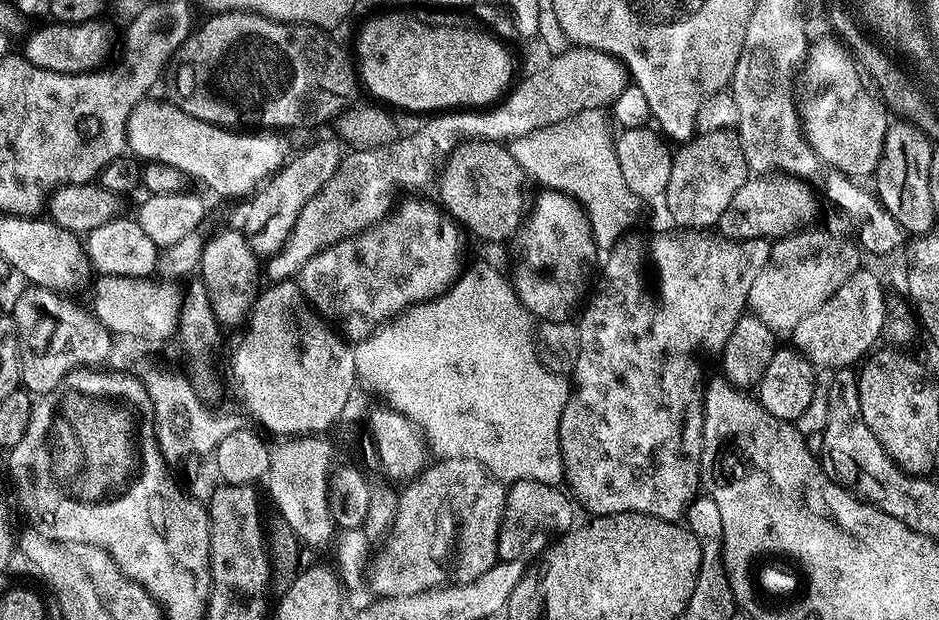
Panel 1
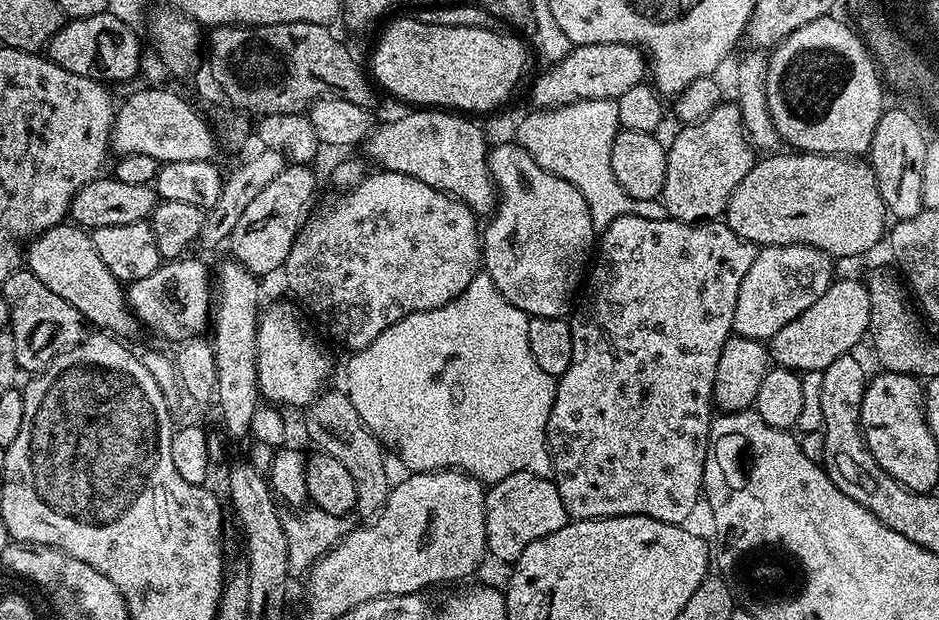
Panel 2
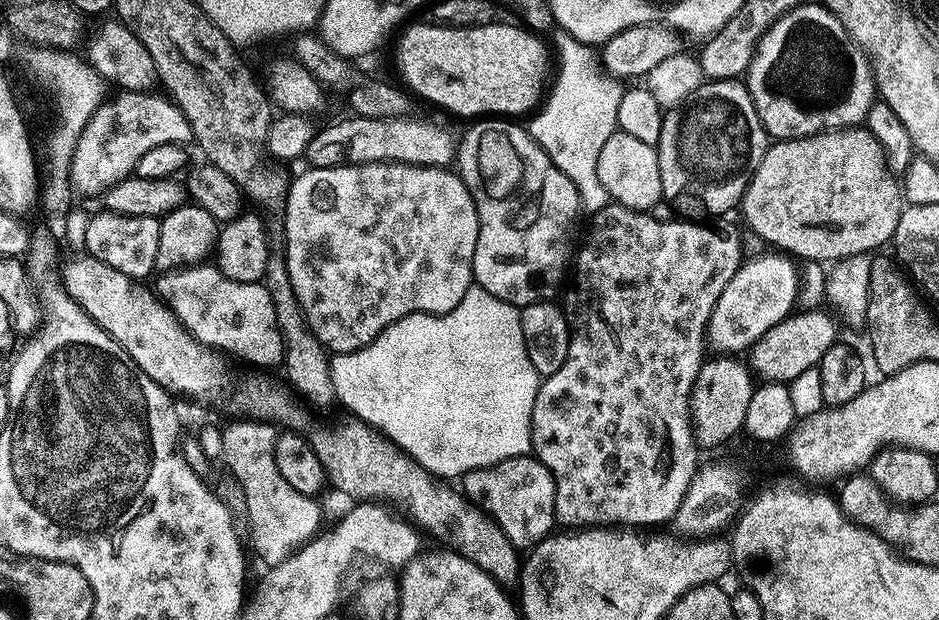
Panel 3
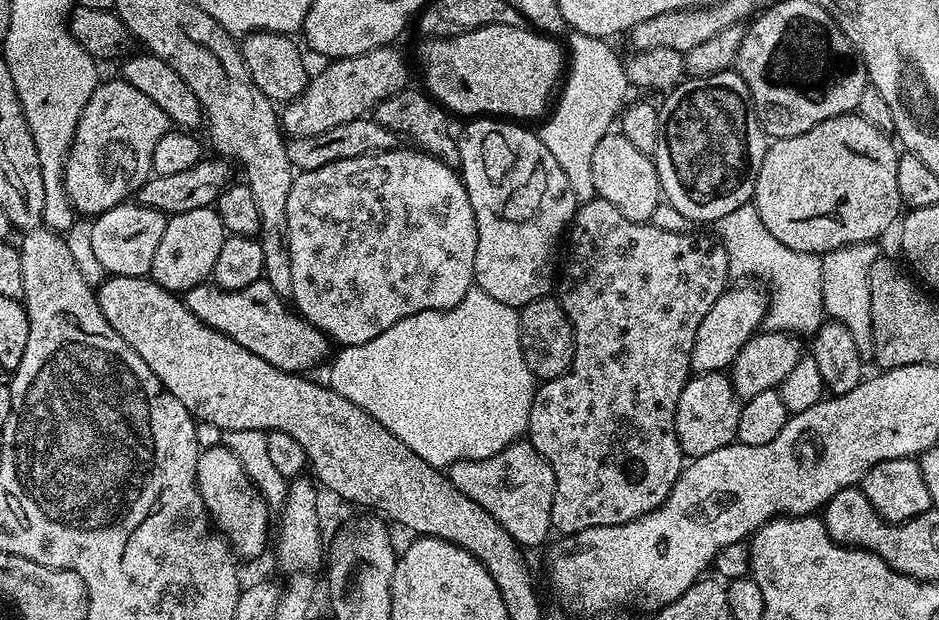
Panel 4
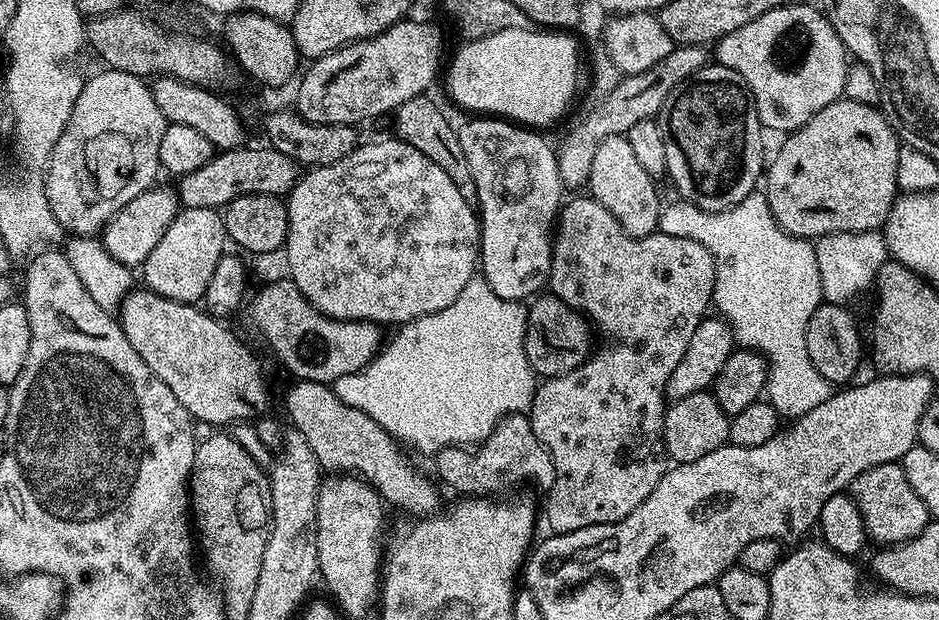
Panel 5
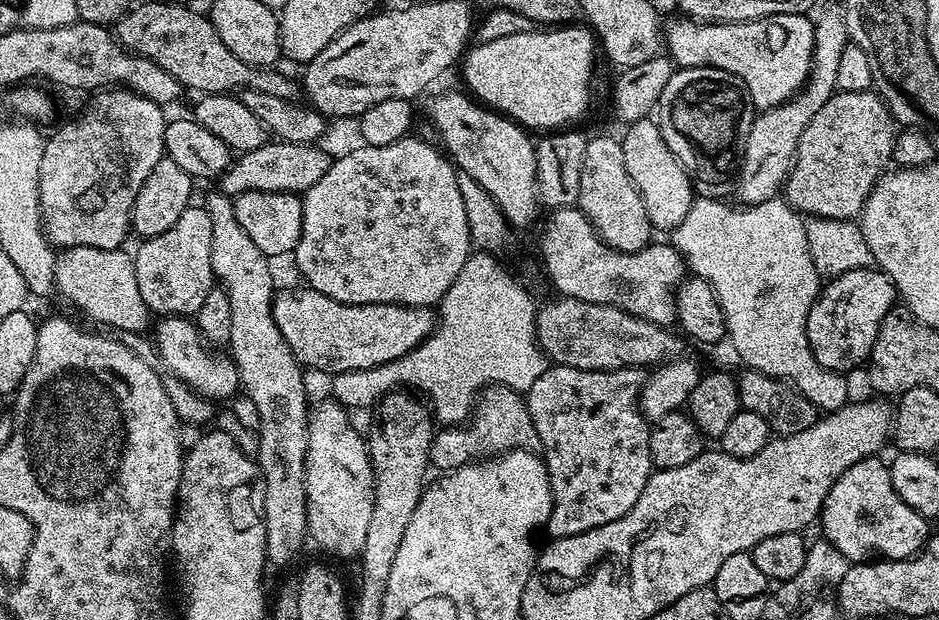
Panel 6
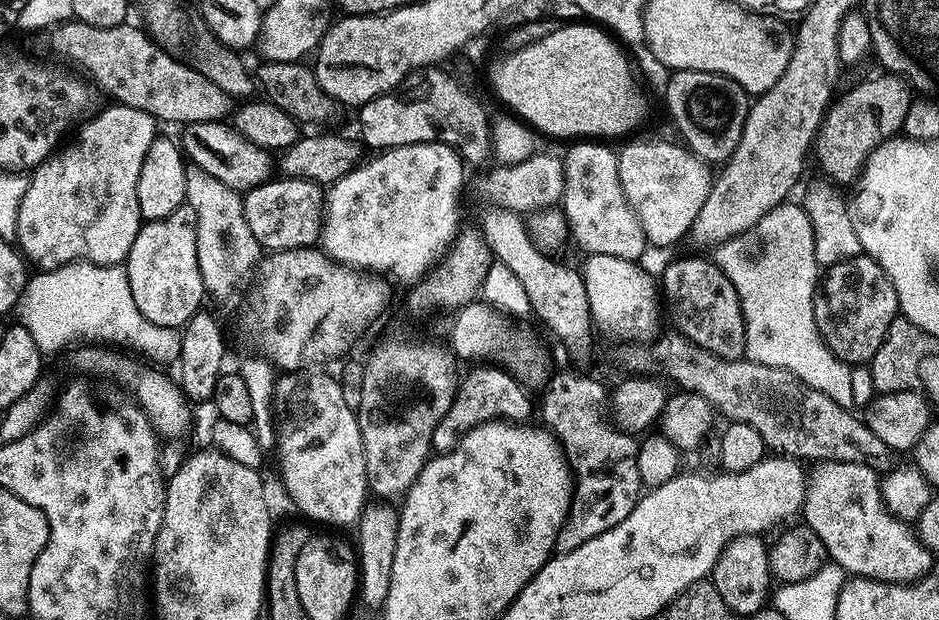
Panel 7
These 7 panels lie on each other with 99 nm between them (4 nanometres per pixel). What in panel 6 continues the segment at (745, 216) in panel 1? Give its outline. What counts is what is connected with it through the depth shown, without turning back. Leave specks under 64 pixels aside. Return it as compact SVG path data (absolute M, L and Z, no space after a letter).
M837 91L810 118L806 130L802 130L796 163L788 174L783 195L805 217L856 220L864 210L868 195L893 163L897 131L898 125L888 105L875 91Z

